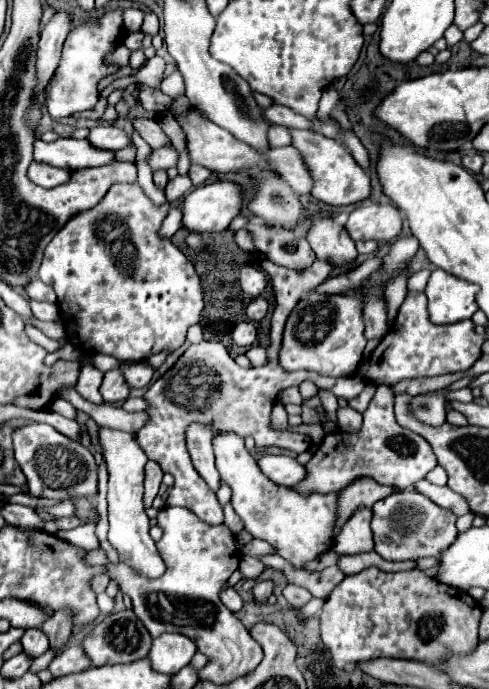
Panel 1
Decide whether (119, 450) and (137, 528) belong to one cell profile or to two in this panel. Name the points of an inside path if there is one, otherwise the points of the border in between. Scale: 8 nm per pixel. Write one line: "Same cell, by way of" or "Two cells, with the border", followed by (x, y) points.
Same cell, by way of (119, 491)

